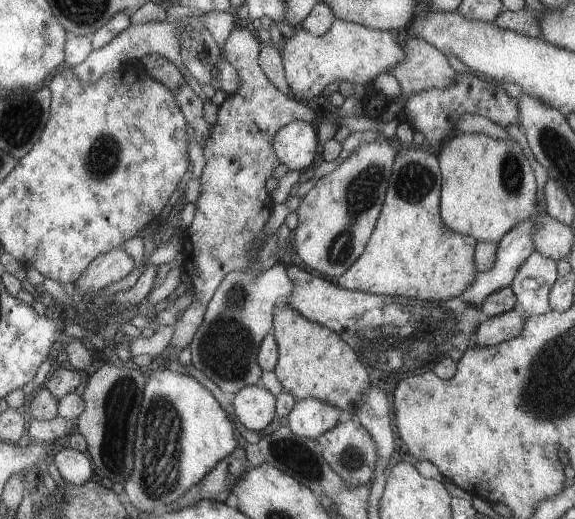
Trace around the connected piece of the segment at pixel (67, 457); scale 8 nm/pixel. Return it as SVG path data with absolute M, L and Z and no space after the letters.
M62 448L54 455L54 464L62 479L69 485L83 485L91 477L91 463L83 452Z

